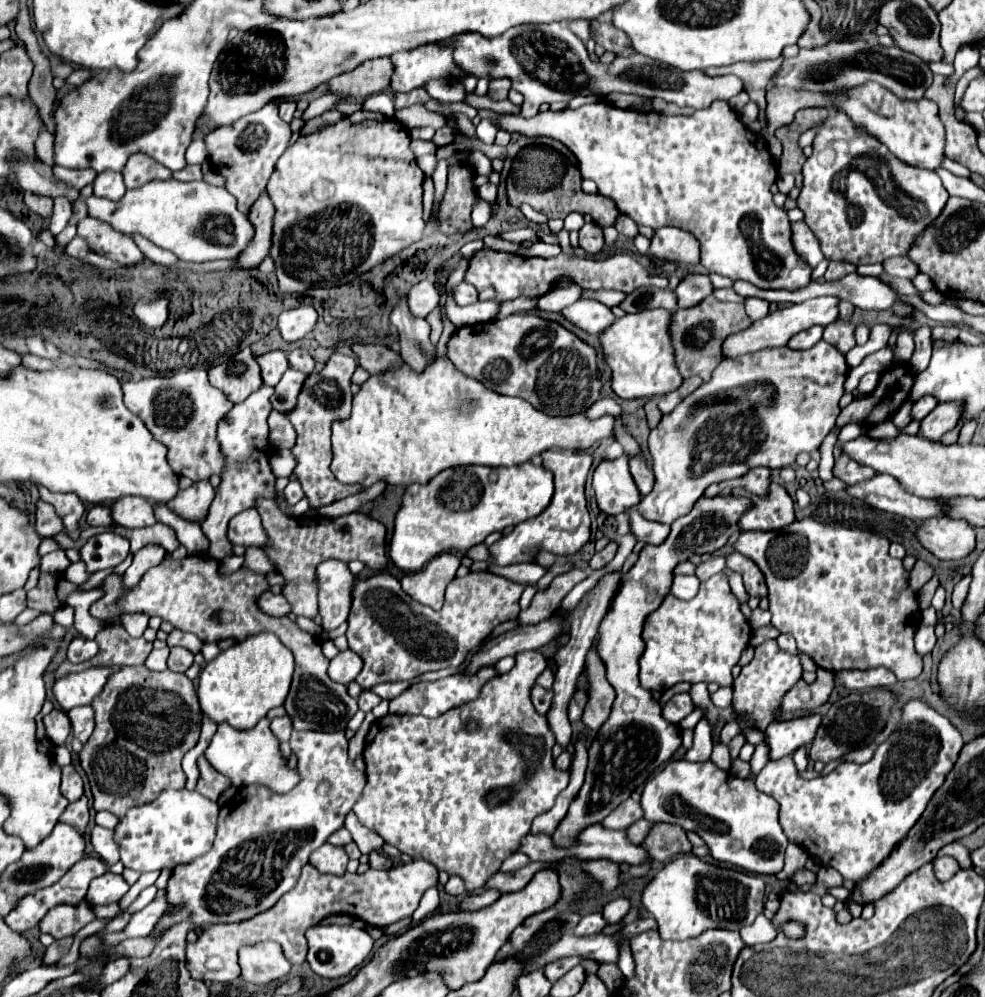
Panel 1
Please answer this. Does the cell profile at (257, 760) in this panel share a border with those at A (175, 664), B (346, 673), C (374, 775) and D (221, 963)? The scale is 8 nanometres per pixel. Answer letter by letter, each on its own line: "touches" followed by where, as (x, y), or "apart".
A: apart
B: apart
C: apart
D: apart

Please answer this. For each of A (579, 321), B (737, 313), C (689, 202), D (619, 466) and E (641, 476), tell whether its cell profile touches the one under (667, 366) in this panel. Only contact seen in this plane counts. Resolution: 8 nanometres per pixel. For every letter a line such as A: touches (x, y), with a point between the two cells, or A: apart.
A: touches (607, 326)
B: touches (672, 349)
C: apart
D: apart
E: apart

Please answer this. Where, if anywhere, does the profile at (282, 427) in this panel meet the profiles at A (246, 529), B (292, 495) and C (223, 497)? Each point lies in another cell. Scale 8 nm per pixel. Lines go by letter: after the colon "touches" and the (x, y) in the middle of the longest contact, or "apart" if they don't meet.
A: apart
B: apart
C: touches (269, 429)

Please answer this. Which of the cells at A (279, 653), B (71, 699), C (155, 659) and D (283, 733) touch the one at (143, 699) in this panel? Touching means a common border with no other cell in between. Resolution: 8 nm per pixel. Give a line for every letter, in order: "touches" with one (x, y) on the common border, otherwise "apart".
A: touches (198, 703)
B: touches (103, 687)
C: touches (152, 669)
D: apart

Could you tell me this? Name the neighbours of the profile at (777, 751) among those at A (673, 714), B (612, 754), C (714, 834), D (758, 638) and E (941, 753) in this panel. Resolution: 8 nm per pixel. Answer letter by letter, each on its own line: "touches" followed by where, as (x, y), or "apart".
A: apart
B: apart
C: apart
D: apart
E: touches (781, 757)

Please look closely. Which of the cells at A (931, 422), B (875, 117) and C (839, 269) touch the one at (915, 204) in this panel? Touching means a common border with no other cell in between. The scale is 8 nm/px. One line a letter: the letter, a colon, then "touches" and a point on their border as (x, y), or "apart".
A: apart
B: touches (895, 156)
C: touches (845, 261)

